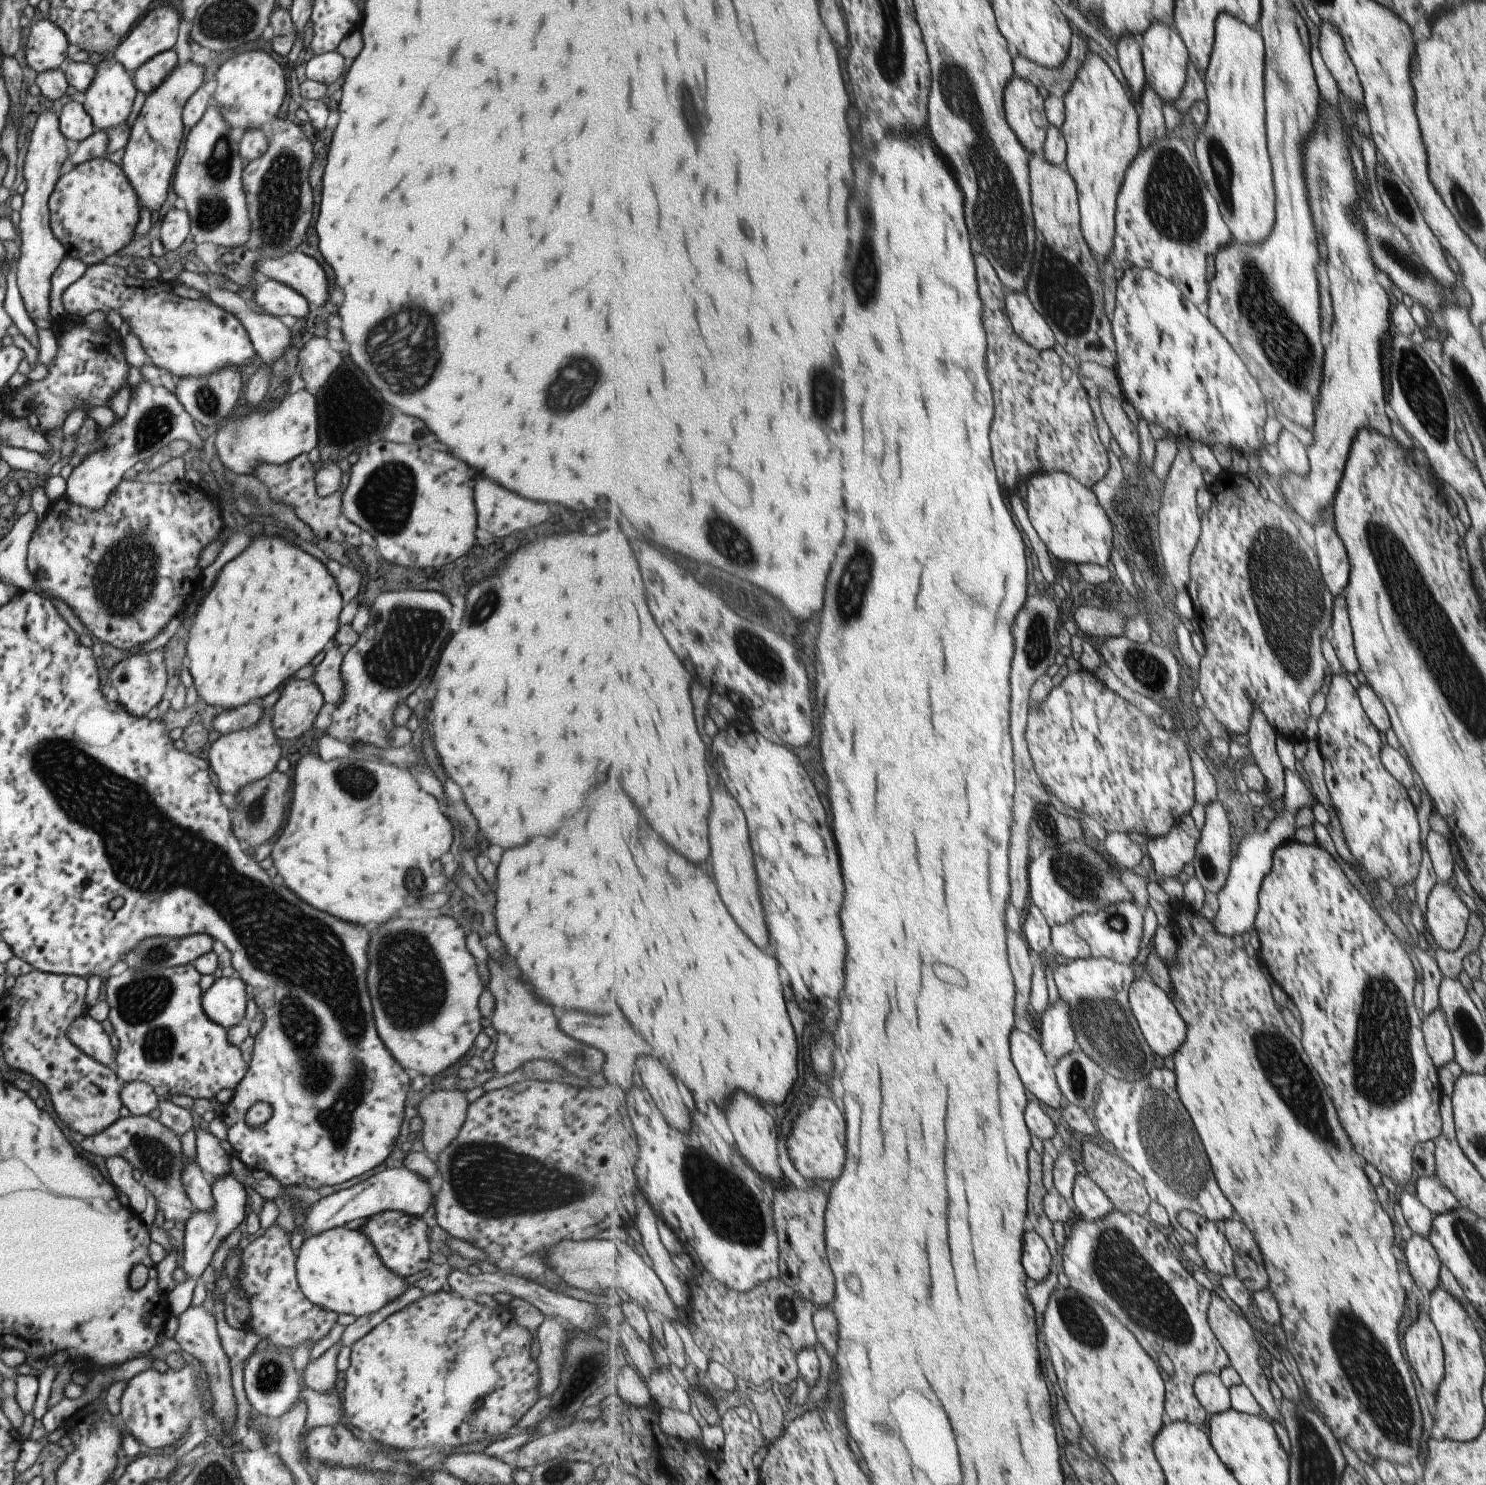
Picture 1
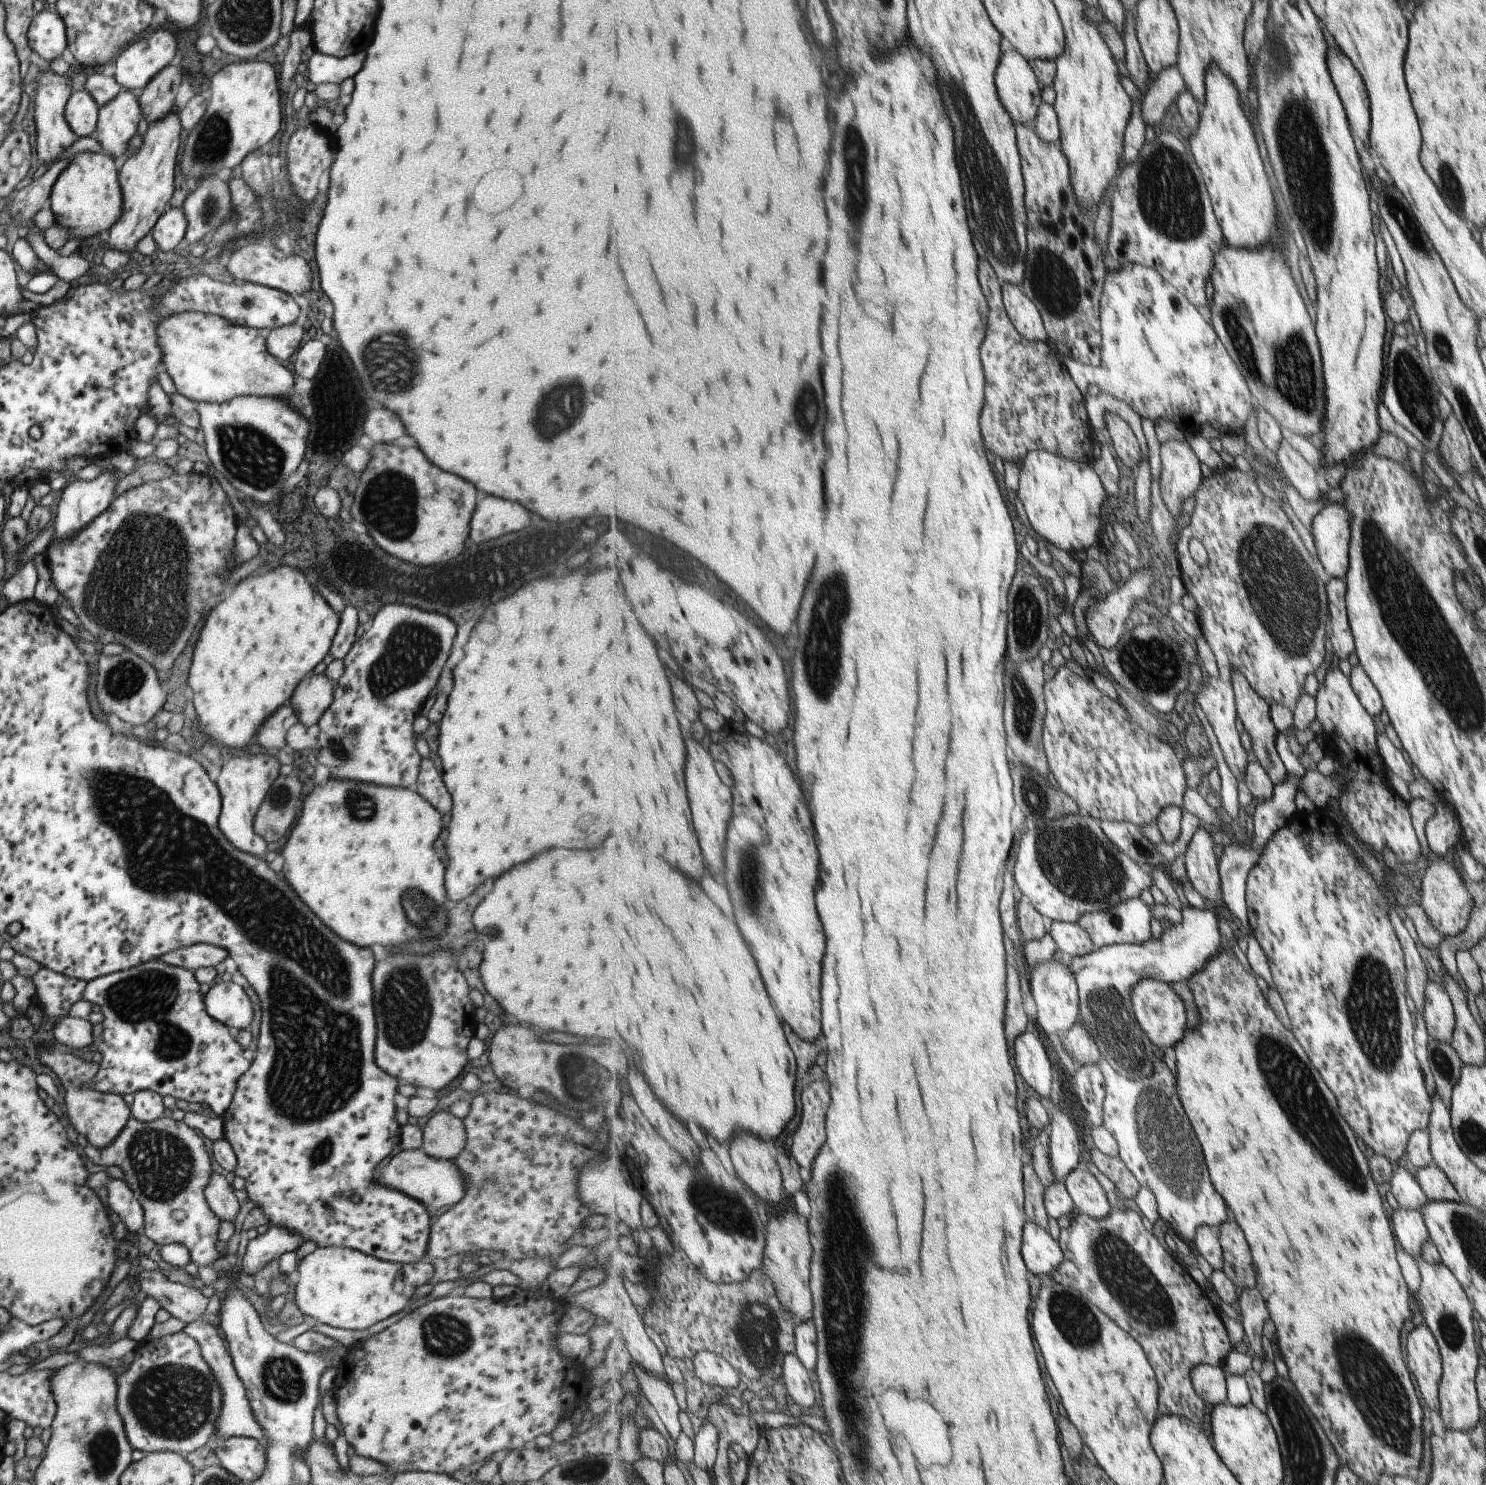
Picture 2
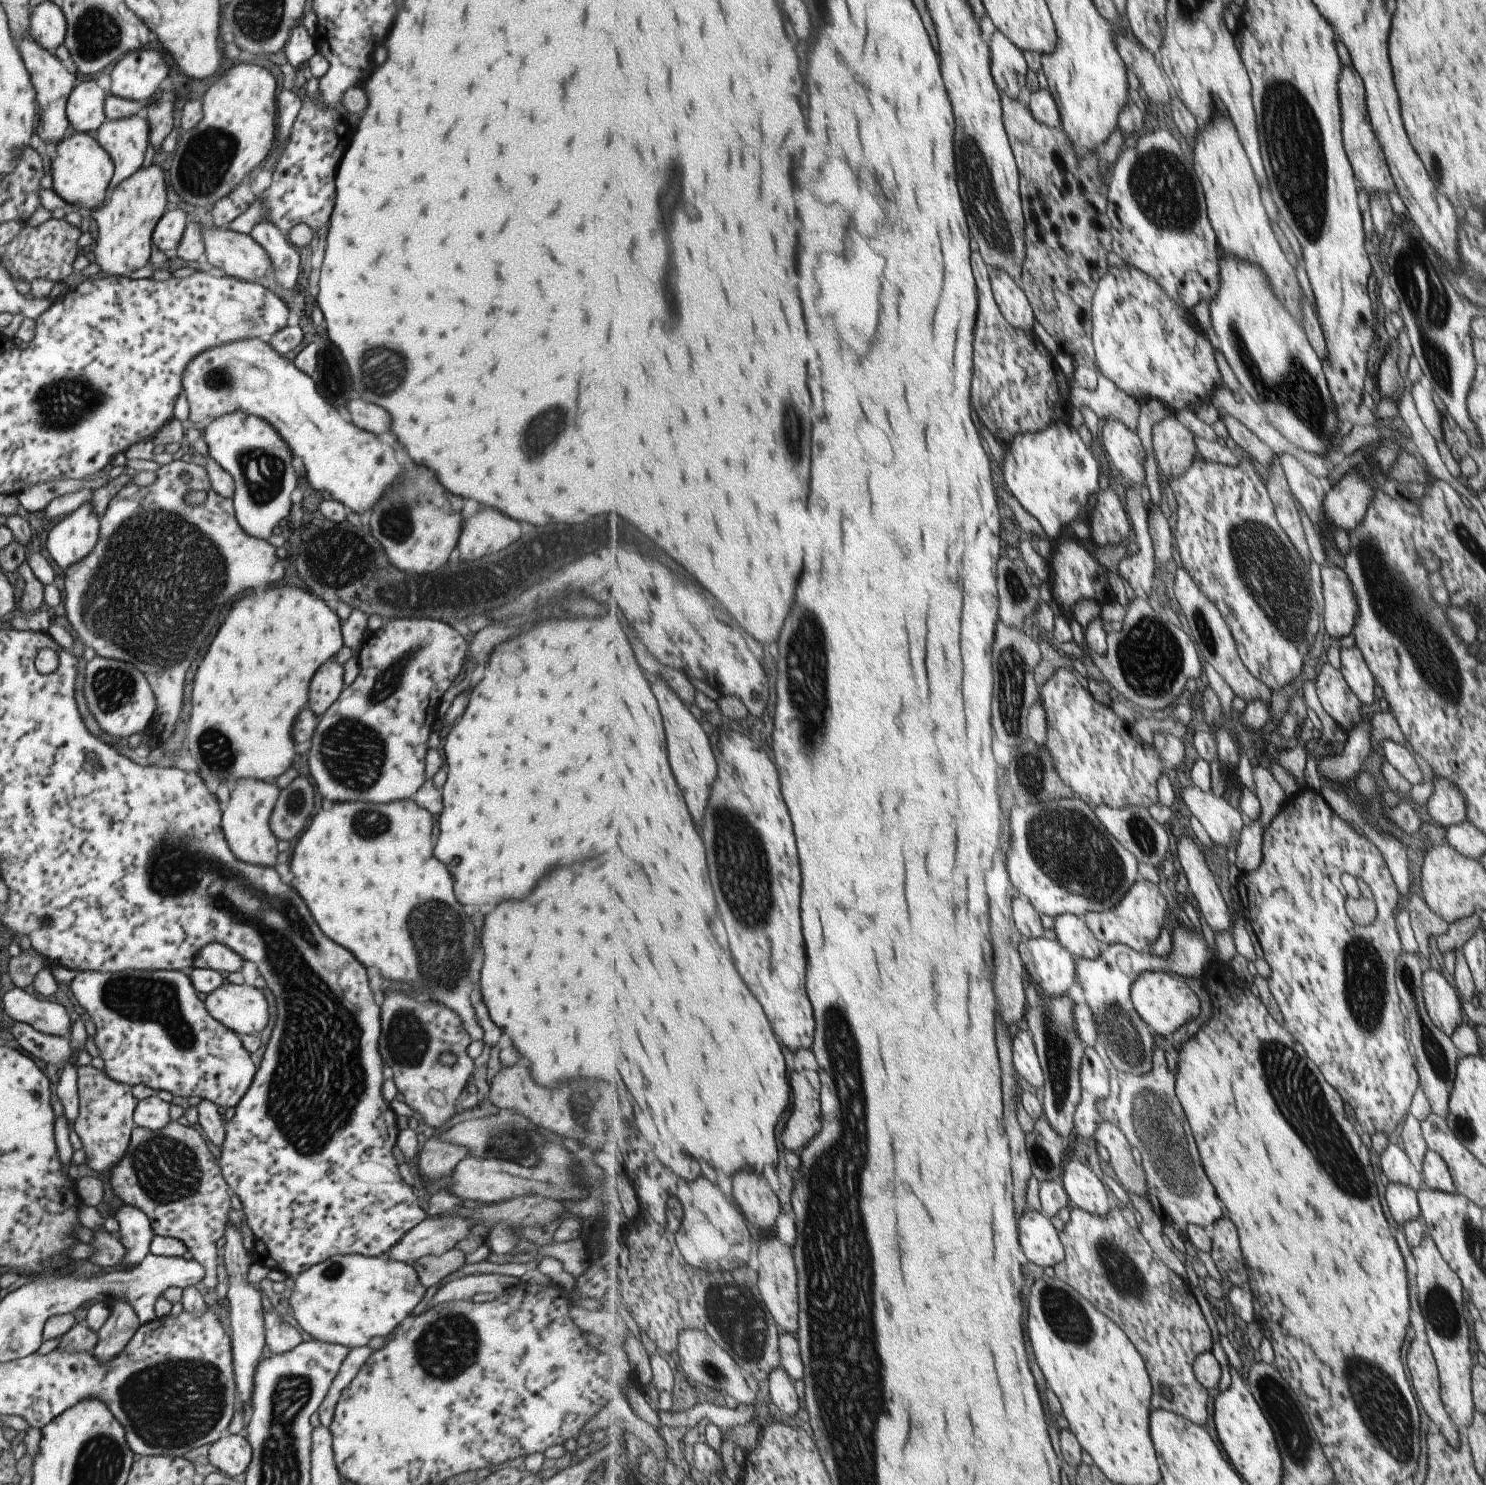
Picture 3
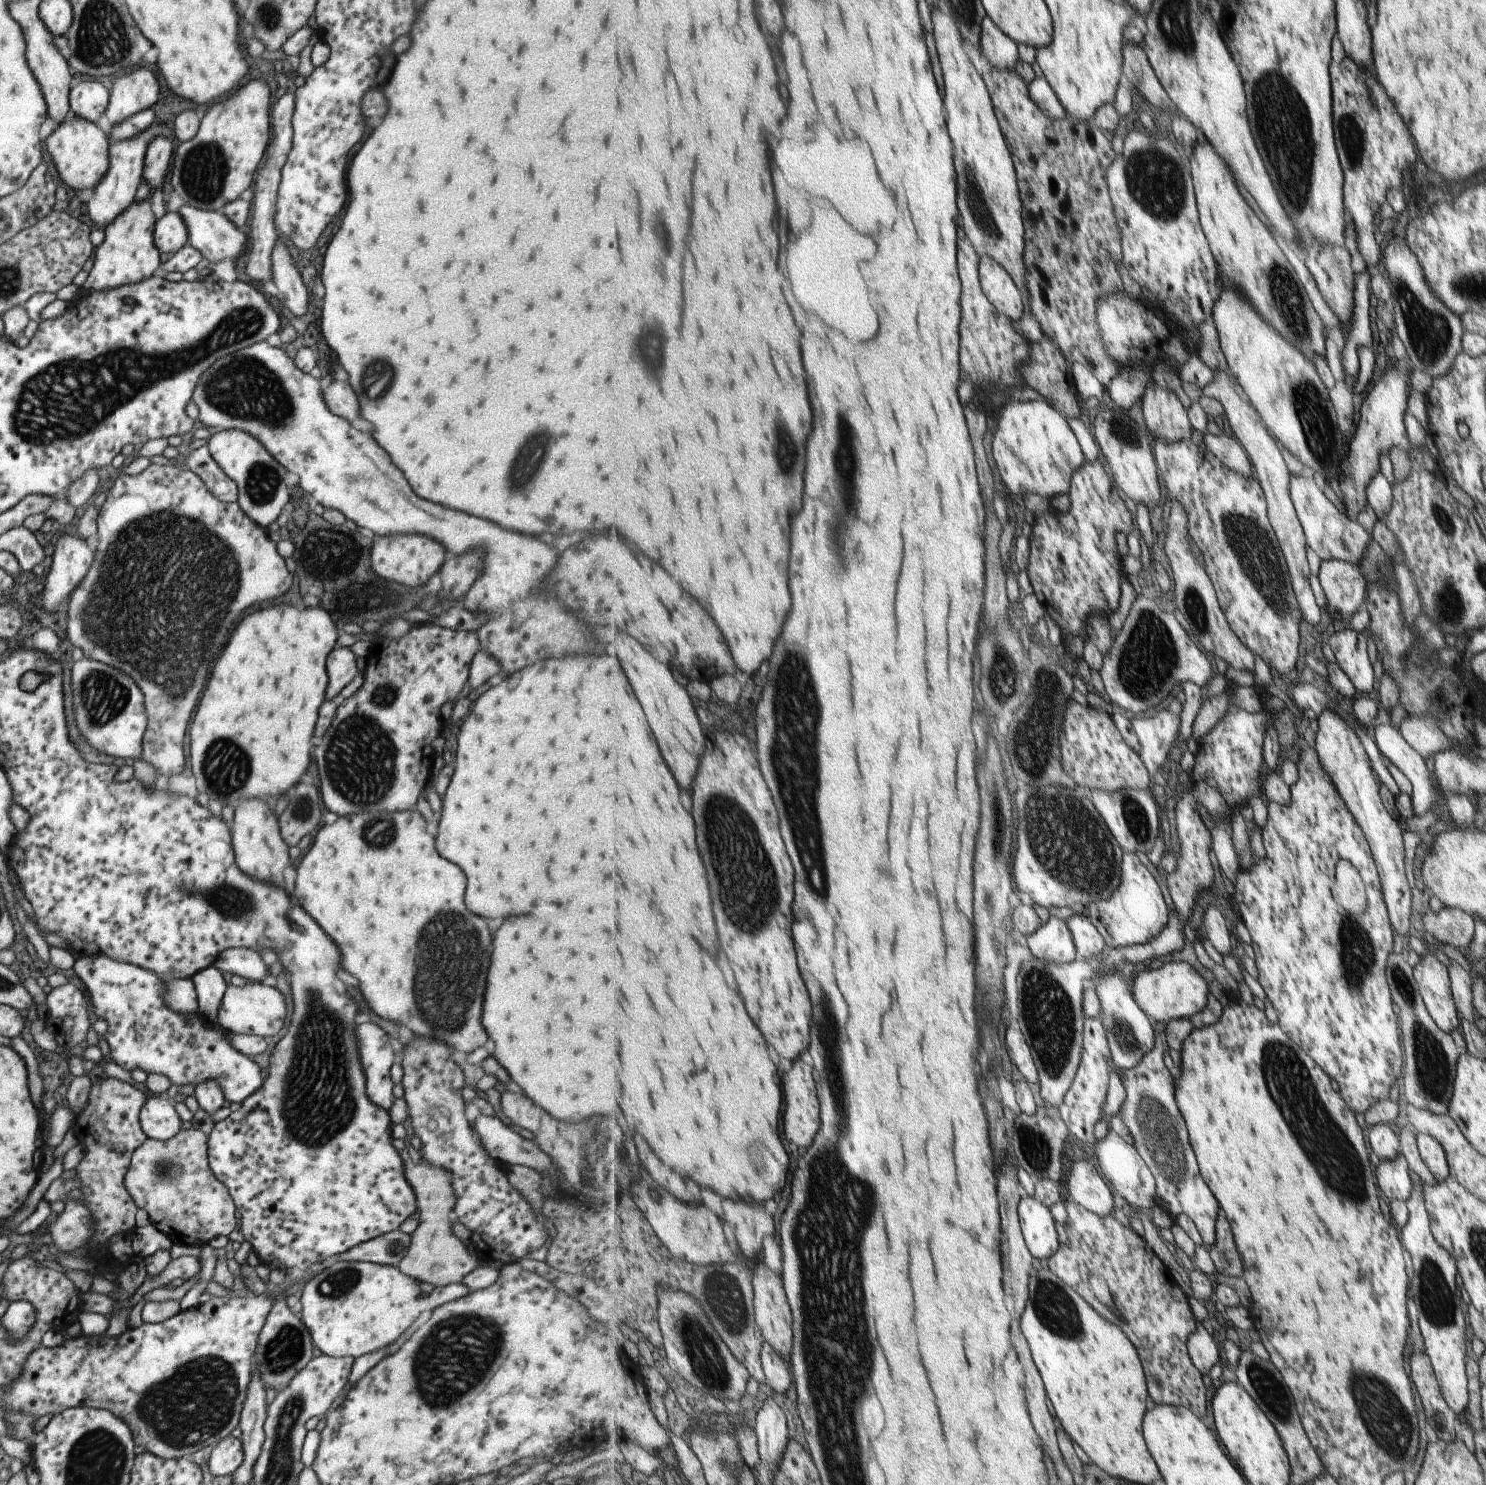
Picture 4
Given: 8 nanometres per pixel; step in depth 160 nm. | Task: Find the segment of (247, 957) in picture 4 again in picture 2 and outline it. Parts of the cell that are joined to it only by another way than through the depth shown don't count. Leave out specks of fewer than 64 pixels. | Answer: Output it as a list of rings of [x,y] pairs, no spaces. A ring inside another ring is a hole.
[[[197,943],[181,947],[159,955],[162,963],[181,967],[190,971],[199,967],[214,967],[227,956],[226,950],[211,943]]]

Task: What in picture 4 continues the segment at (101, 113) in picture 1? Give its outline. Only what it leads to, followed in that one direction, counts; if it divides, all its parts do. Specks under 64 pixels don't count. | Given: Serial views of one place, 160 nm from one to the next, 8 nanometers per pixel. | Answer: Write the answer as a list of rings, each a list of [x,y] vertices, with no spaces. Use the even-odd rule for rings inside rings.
[[[153,122],[131,138],[109,141],[108,169],[105,171],[104,177],[92,188],[93,197],[83,205],[90,220],[99,228],[108,225],[134,199],[135,190],[142,181],[142,168],[144,167],[144,154],[147,146],[145,141],[154,135],[165,132],[166,129],[167,126],[164,123]]]

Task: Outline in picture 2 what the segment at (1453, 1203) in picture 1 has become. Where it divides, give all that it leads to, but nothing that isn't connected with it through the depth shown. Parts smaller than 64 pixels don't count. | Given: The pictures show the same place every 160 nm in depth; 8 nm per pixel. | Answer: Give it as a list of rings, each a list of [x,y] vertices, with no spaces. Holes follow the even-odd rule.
[[[1433,1162],[1417,1168],[1414,1179],[1427,1201],[1458,1202],[1458,1194],[1443,1171]]]

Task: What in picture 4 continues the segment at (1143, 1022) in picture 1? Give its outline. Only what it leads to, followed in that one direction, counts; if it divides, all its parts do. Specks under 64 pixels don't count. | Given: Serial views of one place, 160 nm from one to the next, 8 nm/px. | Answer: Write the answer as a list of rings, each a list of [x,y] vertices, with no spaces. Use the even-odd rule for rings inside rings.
[[[1169,958],[1162,960],[1163,964],[1159,968],[1147,969],[1132,979],[1131,990],[1135,1001],[1144,1008],[1151,1020],[1166,1024],[1201,1013],[1208,1006],[1211,994],[1203,976],[1187,961],[1171,961]]]

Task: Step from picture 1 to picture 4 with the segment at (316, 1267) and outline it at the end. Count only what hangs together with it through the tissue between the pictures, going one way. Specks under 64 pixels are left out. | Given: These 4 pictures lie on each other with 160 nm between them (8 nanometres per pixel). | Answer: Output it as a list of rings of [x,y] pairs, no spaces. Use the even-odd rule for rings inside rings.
[[[335,1262],[307,1280],[299,1289],[301,1323],[309,1332],[311,1343],[321,1354],[331,1358],[357,1358],[383,1349],[399,1338],[424,1311],[464,1298],[470,1291],[460,1283],[441,1288],[401,1274],[396,1267],[371,1262]]]

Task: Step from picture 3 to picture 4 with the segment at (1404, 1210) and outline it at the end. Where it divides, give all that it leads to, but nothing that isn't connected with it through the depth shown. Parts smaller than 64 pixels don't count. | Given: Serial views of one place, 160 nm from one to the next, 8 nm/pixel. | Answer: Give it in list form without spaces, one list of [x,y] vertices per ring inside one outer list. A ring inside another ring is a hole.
[[[1399,1154],[1393,1160],[1379,1160],[1377,1165],[1377,1186],[1386,1200],[1405,1200],[1409,1198],[1412,1183],[1409,1178],[1408,1164]]]

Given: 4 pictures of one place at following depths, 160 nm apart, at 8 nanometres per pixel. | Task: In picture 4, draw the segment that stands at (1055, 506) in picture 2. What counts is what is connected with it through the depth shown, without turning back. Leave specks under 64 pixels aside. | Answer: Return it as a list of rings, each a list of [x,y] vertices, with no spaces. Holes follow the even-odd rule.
[[[1011,401],[1001,408],[992,452],[1007,490],[1015,499],[1037,494],[1045,499],[1069,495],[1071,478],[1085,466],[1081,444],[1060,411],[1043,401]]]

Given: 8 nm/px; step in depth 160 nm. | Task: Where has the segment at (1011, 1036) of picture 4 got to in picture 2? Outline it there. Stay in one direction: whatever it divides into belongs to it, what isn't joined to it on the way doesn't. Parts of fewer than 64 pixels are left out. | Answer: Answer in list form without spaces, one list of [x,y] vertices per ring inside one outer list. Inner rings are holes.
[[[1025,1031],[1015,1040],[1015,1062],[1026,1083],[1048,1100],[1053,1092],[1053,1066],[1037,1034]]]

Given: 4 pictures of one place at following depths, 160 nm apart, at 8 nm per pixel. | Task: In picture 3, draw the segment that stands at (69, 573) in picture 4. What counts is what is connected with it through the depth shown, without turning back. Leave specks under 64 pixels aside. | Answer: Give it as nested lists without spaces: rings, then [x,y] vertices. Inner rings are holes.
[[[85,502],[47,532],[45,550],[65,572],[71,564],[89,556],[97,543],[99,526],[99,519],[91,512],[91,504]]]

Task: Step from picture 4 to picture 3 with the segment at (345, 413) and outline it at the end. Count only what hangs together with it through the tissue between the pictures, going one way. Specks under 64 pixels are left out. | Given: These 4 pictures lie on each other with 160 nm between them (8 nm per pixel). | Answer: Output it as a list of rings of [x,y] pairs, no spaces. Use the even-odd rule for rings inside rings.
[[[351,400],[347,404],[347,412],[349,412],[351,422],[361,430],[367,430],[367,432],[373,432],[373,434],[389,432],[391,418],[379,406],[373,406],[373,404],[367,404],[367,402],[361,402],[361,400]]]

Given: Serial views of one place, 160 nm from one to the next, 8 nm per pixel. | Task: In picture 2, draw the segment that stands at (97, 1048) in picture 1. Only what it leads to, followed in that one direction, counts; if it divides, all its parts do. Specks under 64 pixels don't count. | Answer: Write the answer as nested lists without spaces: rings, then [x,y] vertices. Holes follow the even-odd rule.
[[[63,1016],[61,1020],[54,1022],[51,1028],[54,1040],[59,1042],[67,1050],[79,1050],[89,1046],[97,1036],[97,1030],[86,1019]]]

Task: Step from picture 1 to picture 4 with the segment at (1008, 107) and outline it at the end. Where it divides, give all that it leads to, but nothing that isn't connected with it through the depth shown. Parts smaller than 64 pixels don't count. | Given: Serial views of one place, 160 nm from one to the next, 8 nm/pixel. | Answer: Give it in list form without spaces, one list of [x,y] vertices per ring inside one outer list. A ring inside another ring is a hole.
[[[989,16],[984,18],[980,48],[995,69],[1014,70],[1019,64],[1019,44],[1007,36]]]

